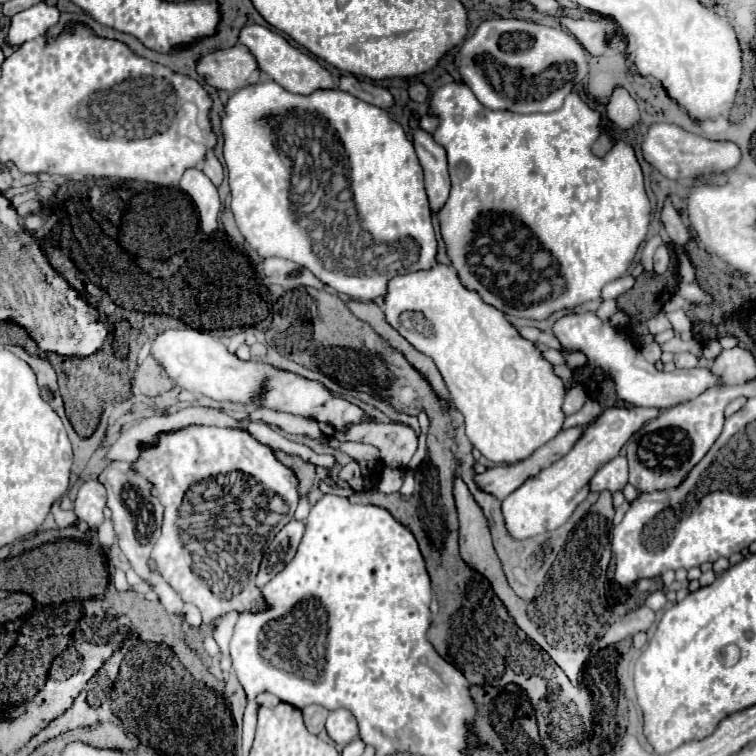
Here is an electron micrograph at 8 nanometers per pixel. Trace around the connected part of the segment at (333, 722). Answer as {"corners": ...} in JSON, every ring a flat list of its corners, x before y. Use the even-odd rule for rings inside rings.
{"corners":[[336,709,328,715,326,731,334,743,346,745,358,735,358,725,354,715,348,709]]}

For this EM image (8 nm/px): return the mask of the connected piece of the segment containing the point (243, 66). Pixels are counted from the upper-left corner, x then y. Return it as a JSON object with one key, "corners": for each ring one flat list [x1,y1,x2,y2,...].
{"corners":[[244,45,206,55,204,59,200,59,196,71,206,79,208,85,228,93,258,83,262,73,254,55]]}

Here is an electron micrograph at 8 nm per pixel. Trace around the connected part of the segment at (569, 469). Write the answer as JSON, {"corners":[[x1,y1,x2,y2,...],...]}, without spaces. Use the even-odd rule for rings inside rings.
{"corners":[[612,407,602,411,602,415,586,429,582,439,568,455,542,469,538,475,526,479,514,493,510,493,502,501,502,515,506,521,508,535,522,541,542,531,552,531,564,525,576,511,576,507,588,497,590,479,594,477,594,473,610,459,614,459,624,447,624,443,654,417,658,417,658,409,648,407]]}

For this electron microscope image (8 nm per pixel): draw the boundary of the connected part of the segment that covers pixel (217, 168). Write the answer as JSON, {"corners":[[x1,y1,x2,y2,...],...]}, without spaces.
{"corners":[[212,151,206,155,203,172,210,177,210,181,212,181,216,187,224,180,224,167,220,161,216,159,216,155,214,155]]}

